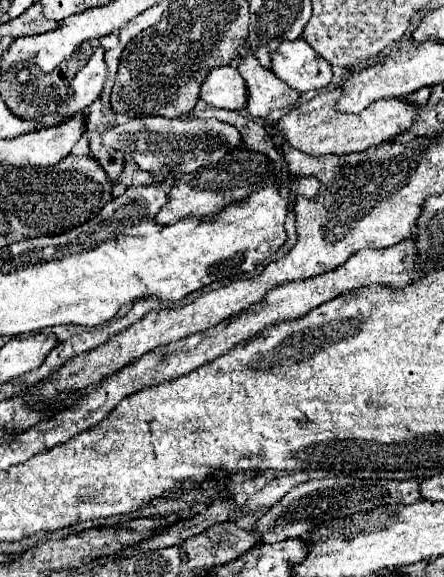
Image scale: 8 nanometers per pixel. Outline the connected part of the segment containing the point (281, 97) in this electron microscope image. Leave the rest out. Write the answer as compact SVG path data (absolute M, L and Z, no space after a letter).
M253 54L241 58L239 72L245 78L249 90L247 110L255 118L267 118L269 112L293 106L301 98L297 90L289 88L283 80L277 80L277 76L273 76L271 70L263 70Z

